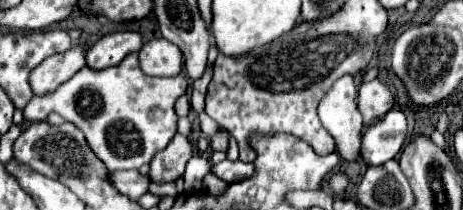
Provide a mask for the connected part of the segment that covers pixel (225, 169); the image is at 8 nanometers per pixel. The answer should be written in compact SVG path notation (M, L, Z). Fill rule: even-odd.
M227 159L213 165L213 173L227 183L235 183L235 181L243 181L243 179L251 177L253 169L255 169L253 163L243 163L243 161L233 163L233 161L227 161Z

